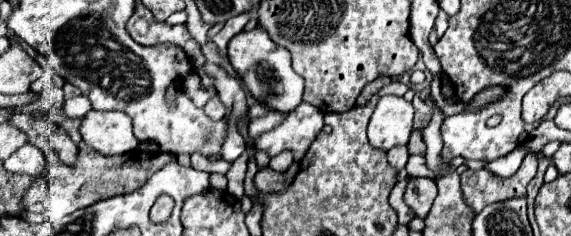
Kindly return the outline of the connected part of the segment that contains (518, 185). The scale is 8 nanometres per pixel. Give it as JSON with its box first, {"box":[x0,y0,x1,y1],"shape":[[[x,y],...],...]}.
{"box":[462,154,536,212],"shape":[[[526,154],[518,172],[506,180],[490,174],[488,170],[466,170],[462,174],[462,192],[466,202],[474,208],[474,212],[480,212],[488,204],[526,196],[526,186],[536,176],[536,164],[536,154]]]}

